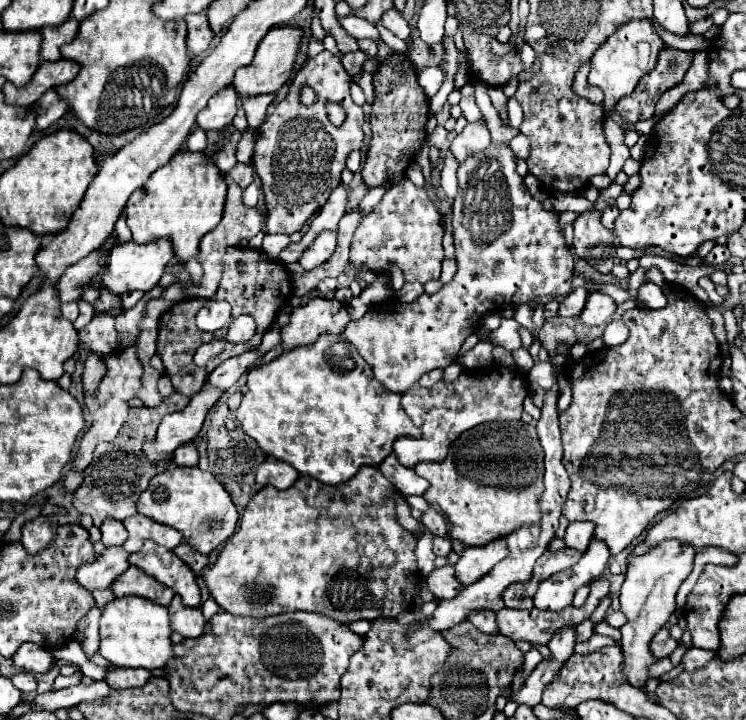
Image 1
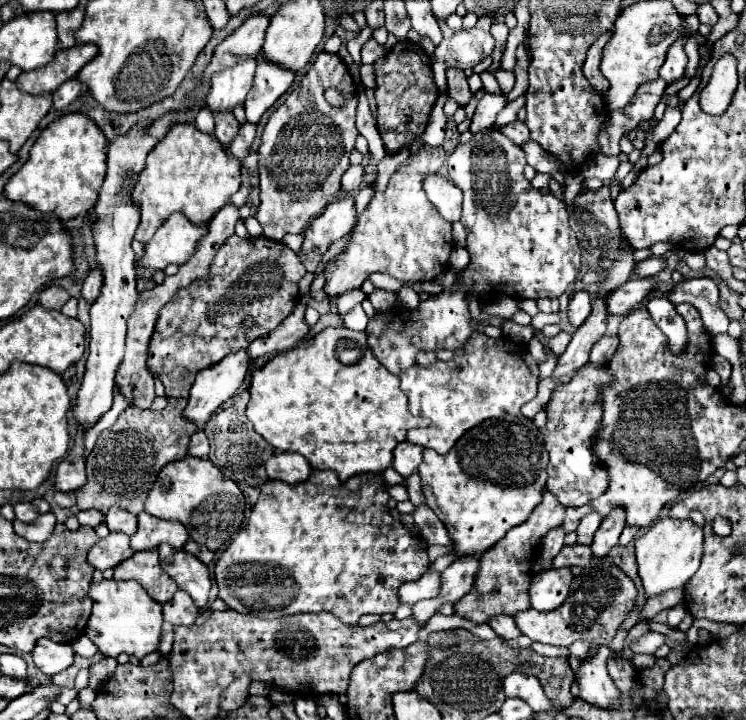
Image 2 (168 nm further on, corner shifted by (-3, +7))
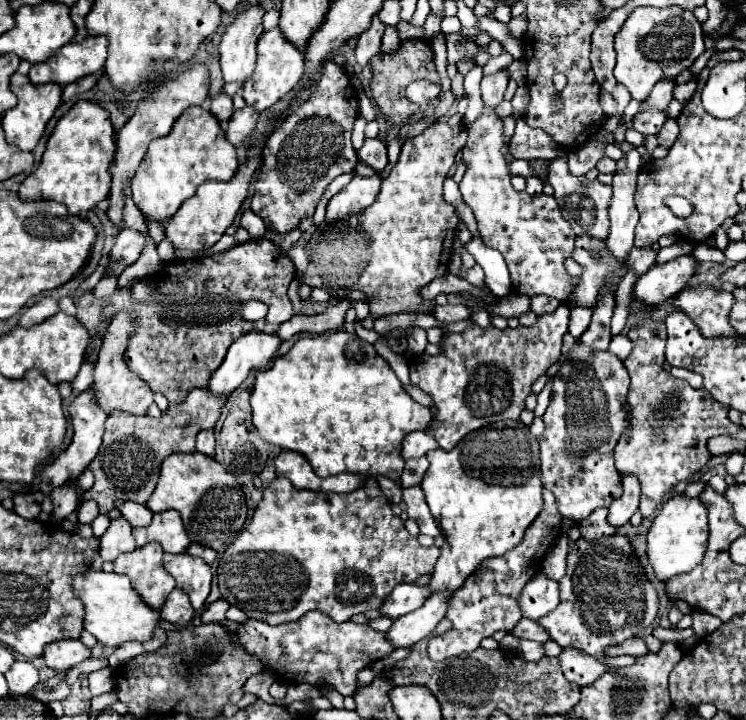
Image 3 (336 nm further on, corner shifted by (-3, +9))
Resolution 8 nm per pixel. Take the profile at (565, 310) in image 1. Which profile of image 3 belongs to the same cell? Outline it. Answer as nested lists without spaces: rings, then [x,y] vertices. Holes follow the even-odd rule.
[[[574,306],[572,312],[570,312],[568,332],[570,332],[574,338],[580,338],[580,334],[582,334],[582,332],[588,328],[588,324],[590,324],[590,316],[592,316],[592,310],[590,310],[590,308]]]

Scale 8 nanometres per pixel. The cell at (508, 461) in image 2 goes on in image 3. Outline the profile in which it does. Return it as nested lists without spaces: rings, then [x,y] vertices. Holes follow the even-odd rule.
[[[520,420],[514,422],[496,422],[480,430],[470,432],[462,438],[450,452],[432,450],[428,454],[430,468],[424,474],[422,490],[426,502],[432,510],[432,516],[442,528],[446,544],[436,562],[434,576],[430,580],[432,592],[436,590],[458,590],[464,580],[476,570],[476,566],[490,558],[502,556],[512,550],[524,536],[524,530],[534,522],[542,510],[542,480],[540,480],[540,448],[536,436]]]

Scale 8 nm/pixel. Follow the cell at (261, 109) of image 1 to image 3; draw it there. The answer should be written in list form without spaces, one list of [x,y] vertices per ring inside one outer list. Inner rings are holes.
[[[272,28],[264,32],[262,38],[258,40],[258,62],[254,74],[246,80],[244,100],[256,112],[264,112],[266,108],[274,106],[284,94],[288,94],[298,84],[300,78],[302,78],[302,54],[290,42],[286,42],[286,38],[278,28]]]

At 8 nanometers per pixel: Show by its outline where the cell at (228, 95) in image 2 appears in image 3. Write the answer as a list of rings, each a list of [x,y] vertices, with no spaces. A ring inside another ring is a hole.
[[[248,6],[226,28],[220,42],[220,70],[224,82],[240,82],[254,72],[256,42],[262,34],[262,6]]]

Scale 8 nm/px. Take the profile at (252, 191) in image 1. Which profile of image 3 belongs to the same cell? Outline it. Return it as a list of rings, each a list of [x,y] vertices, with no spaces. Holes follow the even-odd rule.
[[[250,209],[243,212],[240,226],[246,229],[252,238],[263,237],[266,233],[264,221]]]

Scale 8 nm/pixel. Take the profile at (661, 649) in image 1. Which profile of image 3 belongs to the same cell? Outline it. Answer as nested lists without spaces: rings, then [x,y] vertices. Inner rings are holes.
[[[628,638],[626,642],[622,642],[618,646],[606,648],[606,654],[610,654],[610,656],[622,656],[622,654],[644,656],[644,654],[648,654],[648,646],[646,646],[646,642],[642,638]]]

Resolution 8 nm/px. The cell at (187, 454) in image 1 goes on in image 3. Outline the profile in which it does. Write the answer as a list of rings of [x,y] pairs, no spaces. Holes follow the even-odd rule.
[[[202,430],[196,436],[196,452],[214,456],[214,430]]]

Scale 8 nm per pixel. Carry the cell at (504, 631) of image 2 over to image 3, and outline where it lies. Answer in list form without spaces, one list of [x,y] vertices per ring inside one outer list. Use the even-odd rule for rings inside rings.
[[[522,618],[522,620],[514,626],[514,630],[512,630],[510,634],[518,636],[518,638],[526,638],[526,640],[536,640],[536,642],[546,642],[546,640],[548,640],[546,630],[544,630],[542,626],[538,626],[538,624],[536,624],[534,620],[530,620],[530,618]]]

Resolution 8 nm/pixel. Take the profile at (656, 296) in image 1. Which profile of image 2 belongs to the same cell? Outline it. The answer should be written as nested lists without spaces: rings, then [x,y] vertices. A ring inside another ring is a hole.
[[[712,278],[686,280],[670,292],[670,302],[674,302],[674,304],[688,302],[694,308],[698,308],[702,322],[704,322],[704,328],[710,334],[728,332],[730,320],[718,306],[718,284],[716,284],[716,280],[712,280]]]

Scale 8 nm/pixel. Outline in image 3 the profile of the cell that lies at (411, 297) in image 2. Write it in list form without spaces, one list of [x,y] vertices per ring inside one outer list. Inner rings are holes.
[[[434,306],[434,310],[430,310],[430,314],[438,320],[438,322],[458,322],[464,318],[472,316],[472,310],[466,306]]]

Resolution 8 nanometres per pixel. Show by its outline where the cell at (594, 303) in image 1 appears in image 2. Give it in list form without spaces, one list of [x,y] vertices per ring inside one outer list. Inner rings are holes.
[[[636,278],[628,280],[610,296],[610,314],[628,314],[636,306],[640,306],[648,294],[654,290],[654,280],[652,278]]]

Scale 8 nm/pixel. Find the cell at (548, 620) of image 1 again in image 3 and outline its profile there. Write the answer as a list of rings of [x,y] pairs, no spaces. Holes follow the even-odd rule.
[[[608,536],[594,542],[580,538],[576,550],[568,554],[566,576],[576,576],[576,588],[572,578],[562,578],[558,608],[546,614],[546,618],[536,620],[550,634],[550,640],[562,648],[576,648],[596,660],[606,660],[608,646],[616,646],[636,636],[656,618],[656,590],[644,576],[644,568],[624,536]]]

